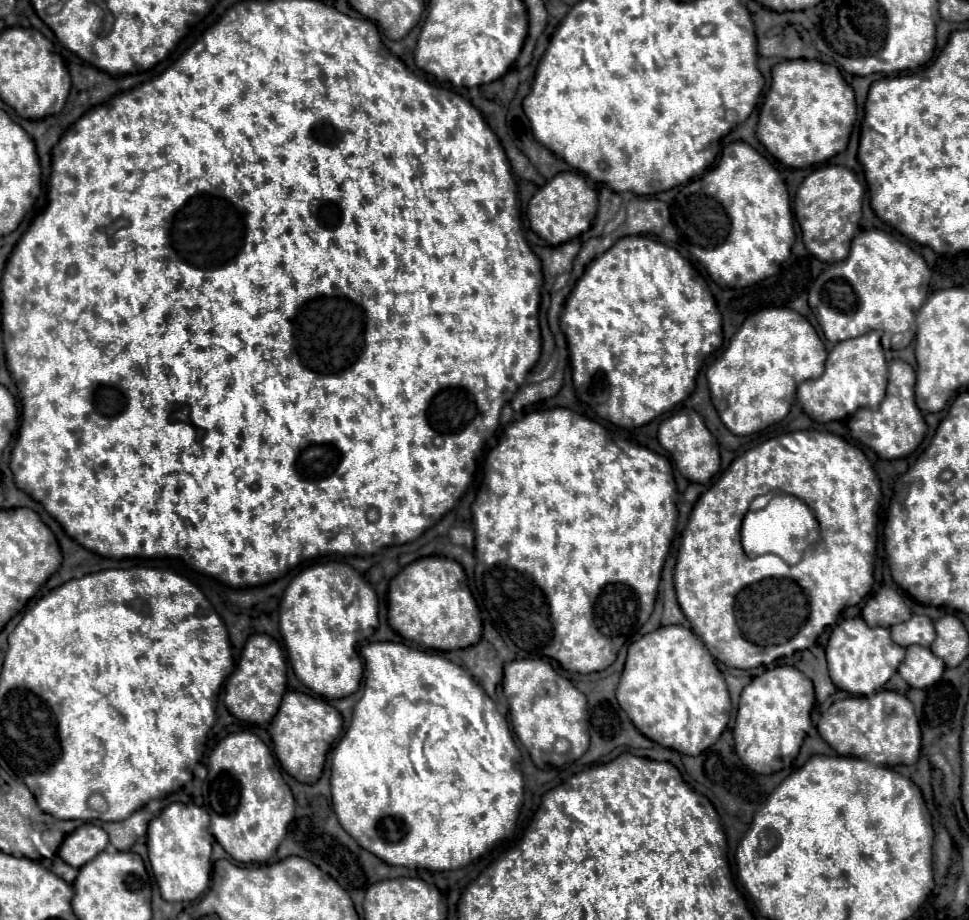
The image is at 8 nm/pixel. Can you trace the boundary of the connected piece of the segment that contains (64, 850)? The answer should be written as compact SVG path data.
M83 824L63 840L63 844L59 848L59 856L69 866L81 868L93 856L103 852L107 848L107 844L109 844L109 836L101 826Z

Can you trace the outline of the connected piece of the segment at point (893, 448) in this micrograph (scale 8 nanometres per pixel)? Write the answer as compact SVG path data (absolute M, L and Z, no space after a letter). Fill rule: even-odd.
M893 360L889 364L887 396L881 402L879 410L871 412L869 408L859 408L855 414L849 416L847 428L855 440L869 446L885 460L897 460L911 454L923 442L927 430L923 414L915 404L915 370L903 360Z

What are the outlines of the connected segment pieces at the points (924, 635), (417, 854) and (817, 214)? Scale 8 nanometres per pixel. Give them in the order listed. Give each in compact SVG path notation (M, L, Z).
M913 614L907 622L891 626L891 636L903 648L907 648L911 644L931 646L931 642L935 640L933 620L929 616L917 616L917 614Z
M371 642L361 648L361 656L365 660L365 692L363 698L353 708L353 720L339 744L333 750L333 764L331 764L331 794L333 794L333 810L339 818L339 824L353 836L353 840L365 848L367 852L375 854L383 862L391 866L405 866L405 868L423 868L423 870L457 870L487 850L491 850L501 840L513 836L515 822L519 816L519 806L523 804L523 772L521 772L521 752L515 746L507 720L497 712L495 702L485 694L485 690L467 674L461 666L453 664L451 660L429 654L423 650L409 648L405 644L395 642Z
M821 166L801 182L795 196L794 214L803 230L803 242L815 258L837 262L849 254L851 238L862 217L864 194L864 186L845 166Z

